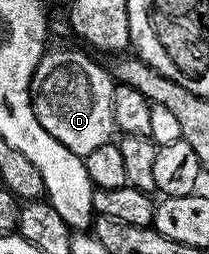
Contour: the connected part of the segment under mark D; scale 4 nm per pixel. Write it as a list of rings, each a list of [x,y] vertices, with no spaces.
[[[54,50],[43,54],[30,81],[30,103],[44,132],[56,136],[64,148],[84,156],[115,137],[112,96],[116,85],[111,71],[78,50]]]

